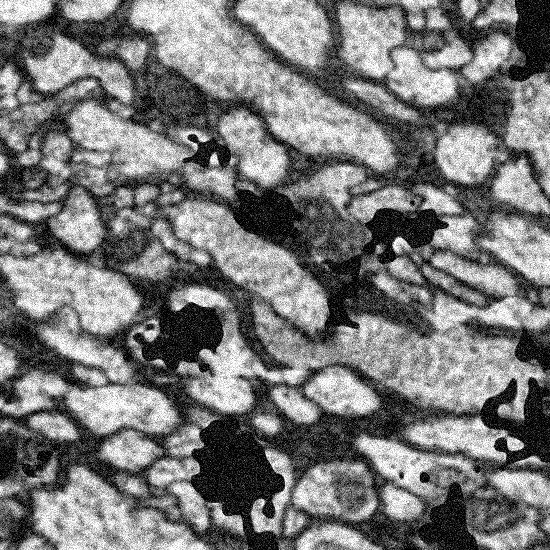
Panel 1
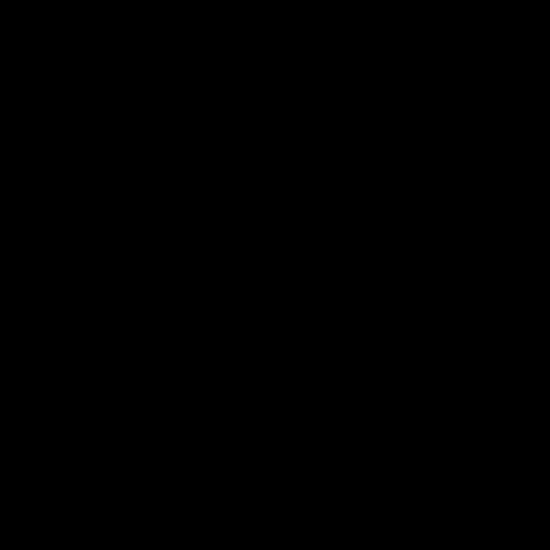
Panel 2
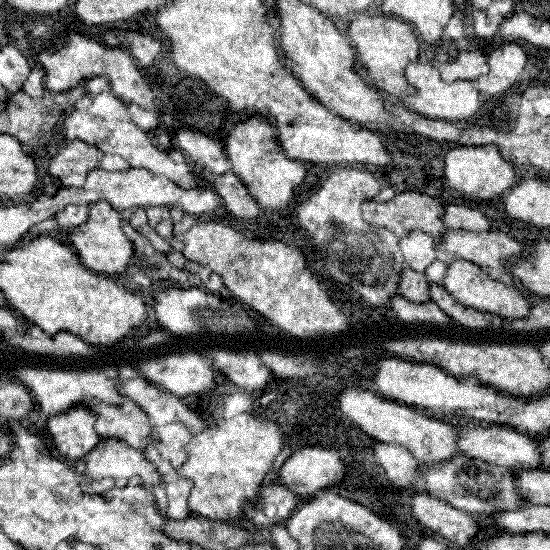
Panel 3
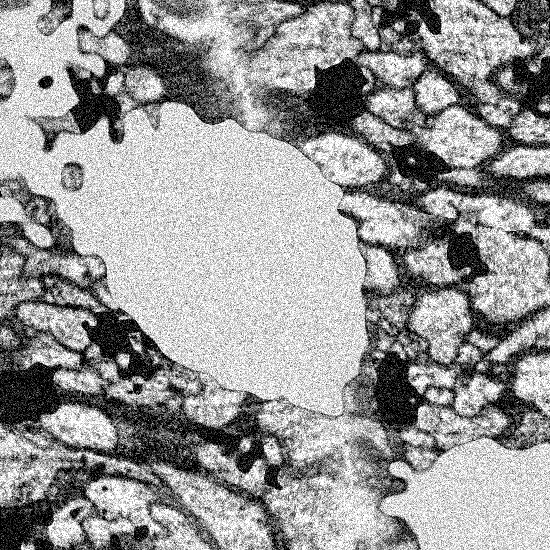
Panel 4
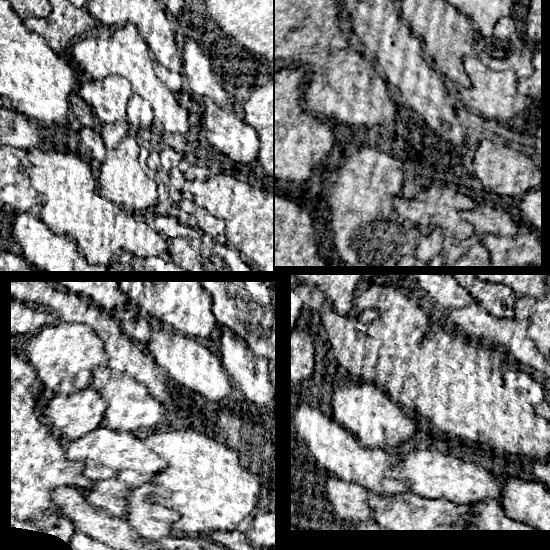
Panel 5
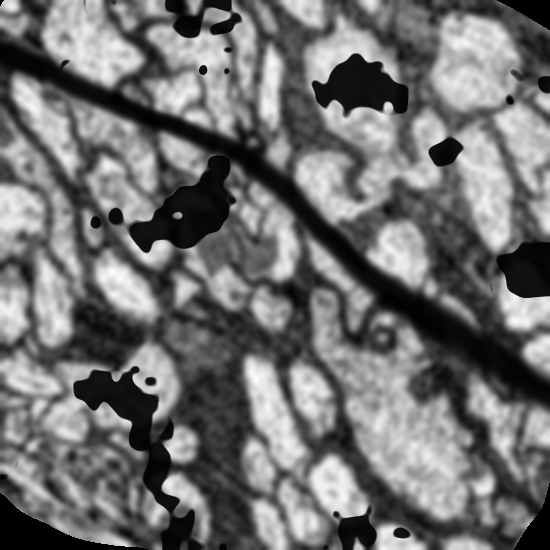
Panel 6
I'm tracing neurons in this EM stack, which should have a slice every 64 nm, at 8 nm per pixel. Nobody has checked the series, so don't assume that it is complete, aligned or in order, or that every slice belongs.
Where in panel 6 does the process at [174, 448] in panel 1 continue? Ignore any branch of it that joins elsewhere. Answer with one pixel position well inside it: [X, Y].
[53, 311]

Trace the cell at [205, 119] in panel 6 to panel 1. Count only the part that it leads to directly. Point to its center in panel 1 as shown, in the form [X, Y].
[98, 160]

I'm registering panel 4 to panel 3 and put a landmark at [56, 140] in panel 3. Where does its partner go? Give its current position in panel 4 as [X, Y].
[505, 414]

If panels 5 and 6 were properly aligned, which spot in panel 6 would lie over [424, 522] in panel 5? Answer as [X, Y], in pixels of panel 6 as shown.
[313, 539]

